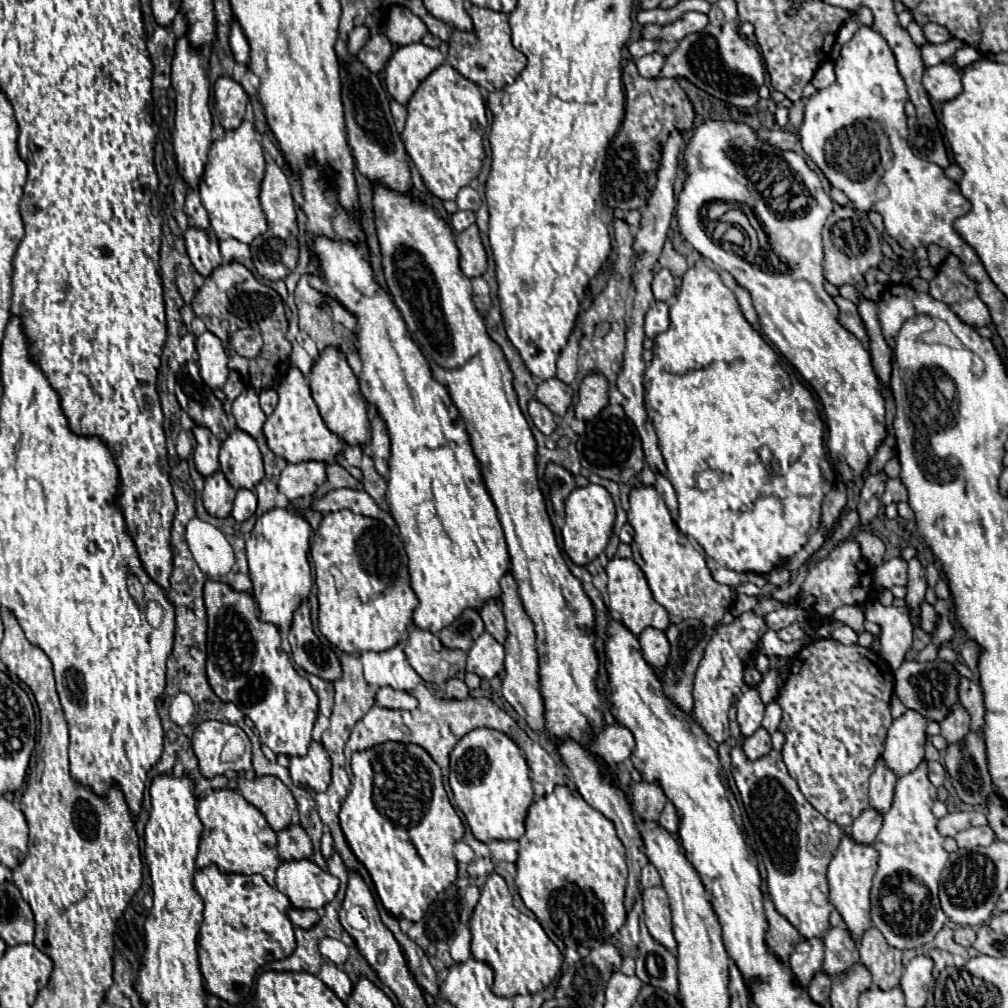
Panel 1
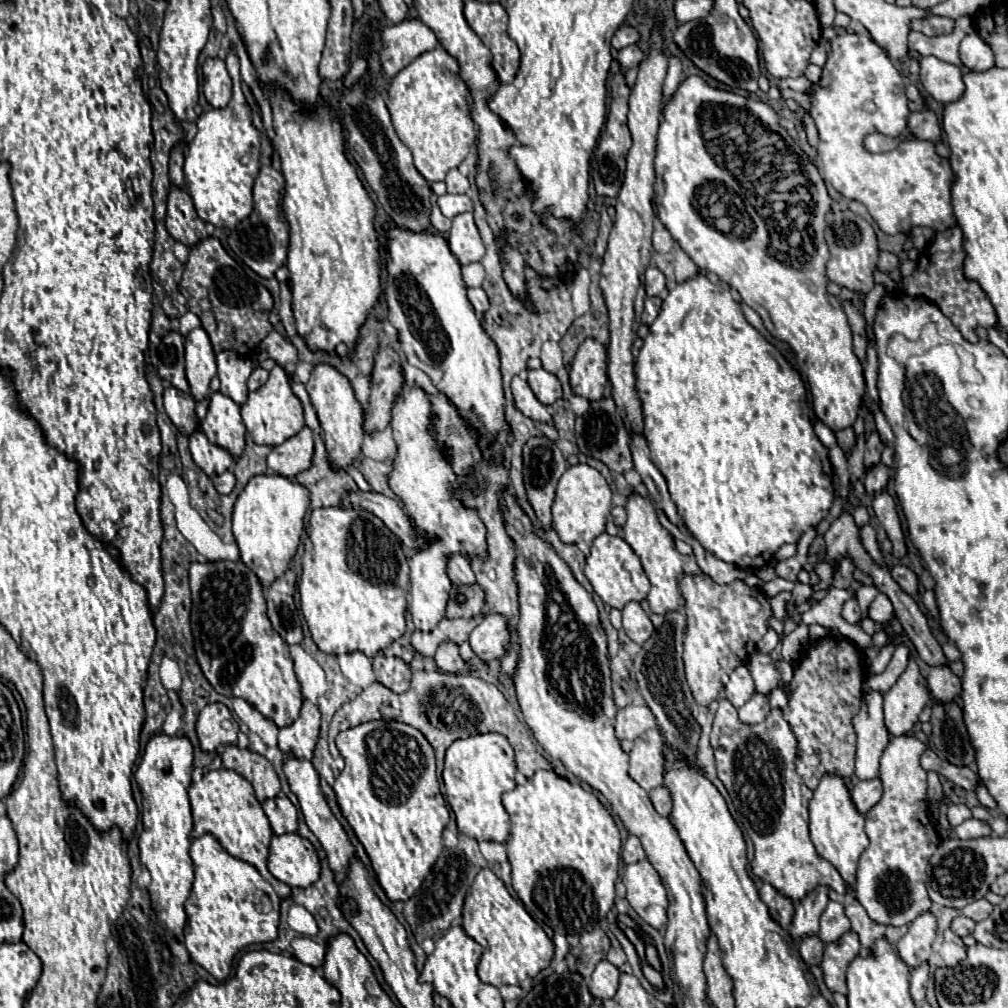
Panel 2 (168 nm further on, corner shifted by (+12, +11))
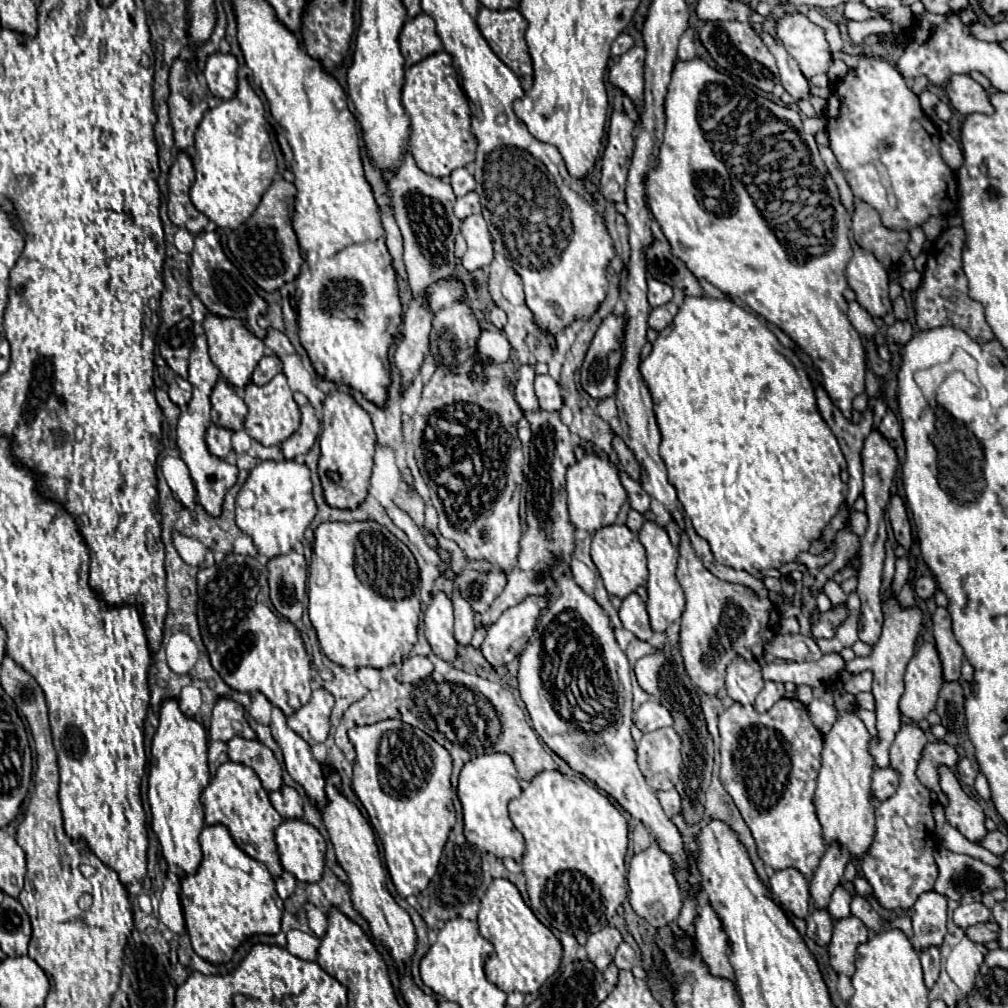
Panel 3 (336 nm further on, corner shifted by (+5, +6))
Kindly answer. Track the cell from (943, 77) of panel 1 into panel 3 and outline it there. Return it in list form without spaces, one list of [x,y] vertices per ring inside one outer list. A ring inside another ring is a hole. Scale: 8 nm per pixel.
[[[951,76],[947,84],[947,98],[955,110],[963,116],[969,114],[993,114],[993,106],[989,102],[987,90],[977,84],[971,76]]]

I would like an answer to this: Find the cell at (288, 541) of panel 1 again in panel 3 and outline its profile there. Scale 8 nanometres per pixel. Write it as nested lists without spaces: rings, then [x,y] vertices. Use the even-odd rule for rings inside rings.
[[[265,460],[257,464],[247,476],[237,496],[237,526],[249,534],[265,558],[287,554],[297,540],[303,540],[305,528],[317,514],[311,494],[309,468],[297,460]],[[245,498],[251,498],[249,504]]]

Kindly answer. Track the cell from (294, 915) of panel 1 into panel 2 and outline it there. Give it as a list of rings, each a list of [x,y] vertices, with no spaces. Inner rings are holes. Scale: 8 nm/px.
[[[216,769],[216,771],[208,771],[198,783],[192,783],[188,789],[188,795],[190,795],[190,805],[192,805],[192,817],[194,817],[192,839],[198,839],[206,833],[214,835],[232,857],[254,865],[258,873],[274,887],[280,899],[288,899],[290,887],[280,883],[266,869],[272,829],[262,811],[262,805],[254,797],[252,785],[230,769]]]

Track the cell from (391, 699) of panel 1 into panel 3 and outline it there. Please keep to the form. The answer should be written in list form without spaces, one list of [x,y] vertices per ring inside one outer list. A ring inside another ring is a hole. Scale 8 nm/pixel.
[[[411,656],[403,662],[403,668],[399,672],[401,682],[415,682],[421,678],[427,678],[433,672],[433,664],[427,656]]]

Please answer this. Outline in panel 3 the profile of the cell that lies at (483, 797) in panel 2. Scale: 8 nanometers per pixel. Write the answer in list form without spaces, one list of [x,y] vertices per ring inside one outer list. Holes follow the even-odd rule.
[[[485,754],[469,760],[459,774],[459,800],[463,804],[465,816],[465,838],[473,846],[487,850],[501,860],[513,858],[515,862],[521,862],[525,840],[523,834],[513,826],[507,812],[509,800],[517,798],[519,794],[521,788],[517,780],[517,770],[507,754]]]

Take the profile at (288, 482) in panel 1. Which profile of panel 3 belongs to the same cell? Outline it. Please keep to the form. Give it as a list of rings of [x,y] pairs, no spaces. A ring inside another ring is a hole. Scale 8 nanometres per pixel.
[[[295,392],[293,398],[301,410],[301,426],[297,428],[297,432],[293,436],[289,436],[283,442],[283,454],[289,460],[293,460],[301,454],[307,454],[319,434],[319,418],[317,418],[313,406],[309,404],[309,400],[301,392]]]

